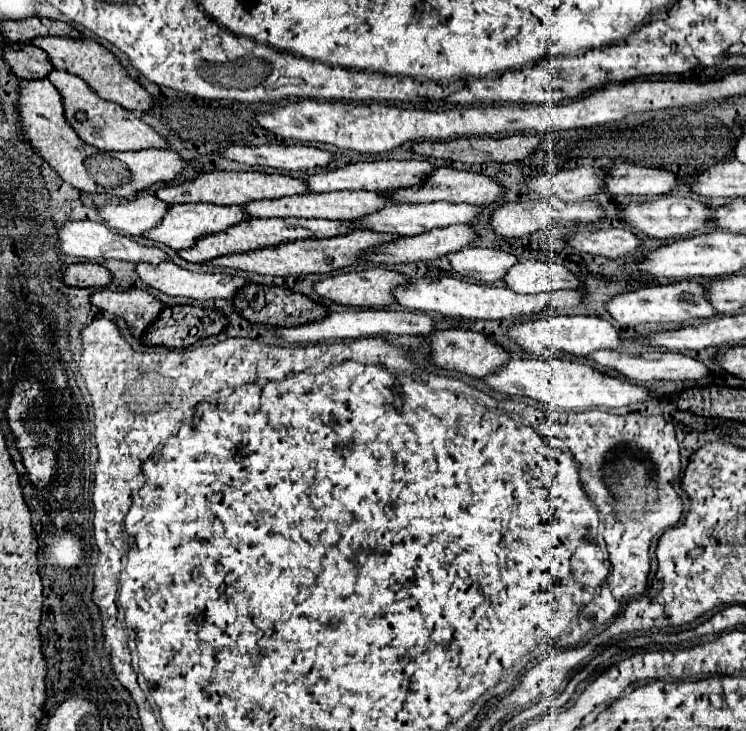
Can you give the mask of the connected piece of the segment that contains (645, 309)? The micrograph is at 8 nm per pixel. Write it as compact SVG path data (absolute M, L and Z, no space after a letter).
M679 281L679 283L669 283L669 285L651 285L651 287L641 287L635 291L619 293L609 299L605 305L607 313L623 327L633 327L639 323L683 323L683 321L699 321L699 319L709 319L717 311L709 301L705 301L705 289L697 281Z

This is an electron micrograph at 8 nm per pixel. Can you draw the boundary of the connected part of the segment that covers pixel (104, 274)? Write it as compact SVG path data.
M75 263L63 269L63 283L71 287L105 287L111 283L111 273L103 265Z

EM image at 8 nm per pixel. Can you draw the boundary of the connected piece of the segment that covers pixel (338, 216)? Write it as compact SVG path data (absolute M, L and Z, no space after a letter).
M333 191L333 193L303 193L303 195L289 195L279 199L261 199L251 201L243 205L243 211L249 217L305 217L305 219L335 219L335 221L349 221L355 217L363 217L367 213L373 213L375 209L381 209L385 205L391 205L389 201L383 201L377 193L371 191Z

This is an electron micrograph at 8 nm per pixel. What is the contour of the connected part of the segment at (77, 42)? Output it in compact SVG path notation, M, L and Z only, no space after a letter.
M43 35L43 37L35 37L31 41L31 45L47 51L53 69L61 69L61 71L81 77L105 101L113 101L129 111L147 111L153 105L151 95L125 73L119 59L93 39L71 39L71 37Z

